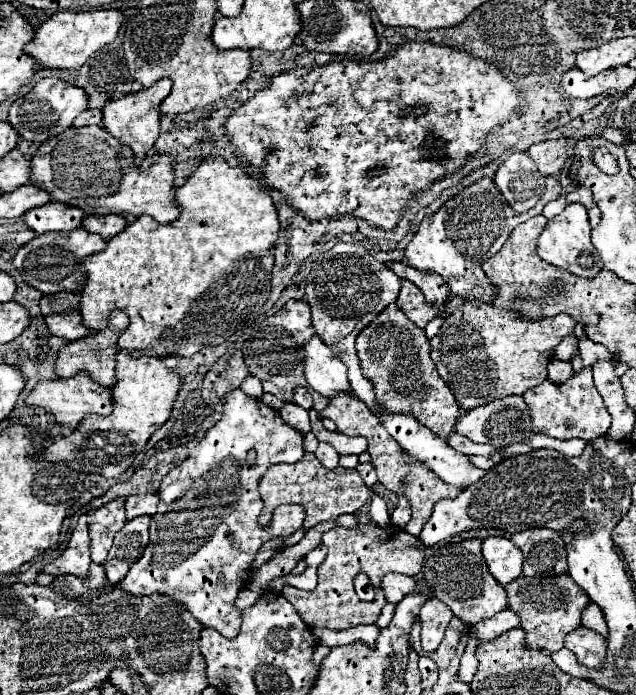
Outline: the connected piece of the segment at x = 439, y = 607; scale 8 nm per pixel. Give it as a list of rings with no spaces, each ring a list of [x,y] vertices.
[[[436,597],[428,599],[428,603],[422,605],[420,621],[422,621],[422,647],[424,647],[424,651],[434,651],[440,645],[440,641],[444,637],[444,629],[448,627],[452,617],[454,617],[452,611]]]

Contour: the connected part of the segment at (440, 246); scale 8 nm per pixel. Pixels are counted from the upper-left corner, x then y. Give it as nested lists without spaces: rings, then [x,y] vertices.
[[[552,176],[546,180],[546,191],[536,203],[536,209],[530,209],[526,213],[516,213],[506,203],[506,199],[500,195],[496,183],[492,177],[482,177],[476,183],[462,189],[458,195],[450,197],[434,215],[426,215],[414,233],[412,241],[406,247],[406,259],[412,267],[420,271],[432,271],[438,273],[444,283],[450,287],[452,293],[464,297],[464,299],[484,299],[484,303],[492,303],[496,289],[490,285],[488,277],[482,271],[482,263],[496,255],[504,241],[510,237],[512,229],[528,221],[534,215],[540,215],[542,209],[550,201],[558,197],[560,185]]]

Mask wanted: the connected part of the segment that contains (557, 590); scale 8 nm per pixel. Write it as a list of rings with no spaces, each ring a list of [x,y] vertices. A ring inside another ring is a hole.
[[[520,575],[512,583],[504,585],[508,593],[508,607],[520,615],[526,631],[526,643],[534,649],[554,653],[564,647],[564,637],[582,625],[582,611],[590,603],[584,589],[568,575],[550,575],[550,577],[526,577]]]

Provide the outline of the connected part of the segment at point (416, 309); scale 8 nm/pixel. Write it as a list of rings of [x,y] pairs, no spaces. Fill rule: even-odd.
[[[402,281],[400,295],[396,299],[396,305],[406,313],[410,321],[414,321],[416,327],[426,327],[430,319],[436,317],[436,307],[424,299],[420,289],[412,281]]]

